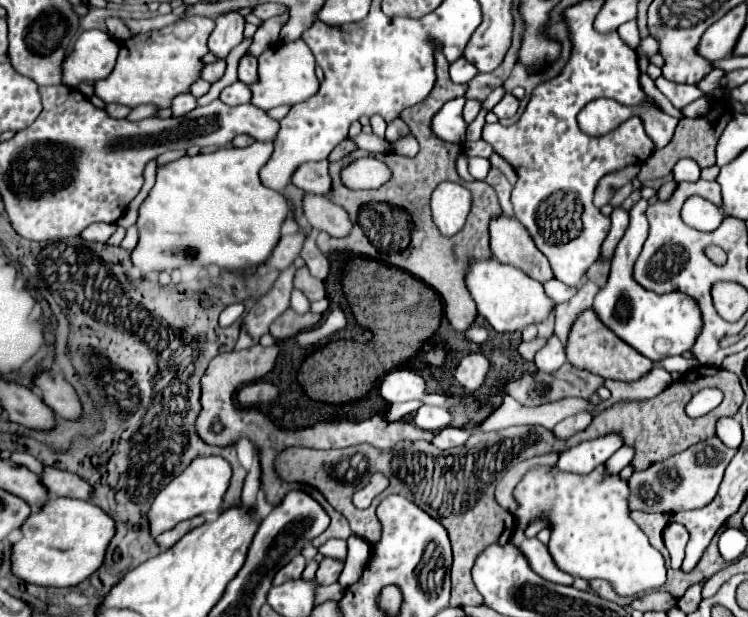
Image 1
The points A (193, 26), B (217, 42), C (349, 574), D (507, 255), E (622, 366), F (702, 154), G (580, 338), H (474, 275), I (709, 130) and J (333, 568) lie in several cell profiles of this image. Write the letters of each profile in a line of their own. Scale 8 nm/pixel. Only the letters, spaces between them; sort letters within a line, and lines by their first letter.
A
B
C
D
E G
F I
H
J

